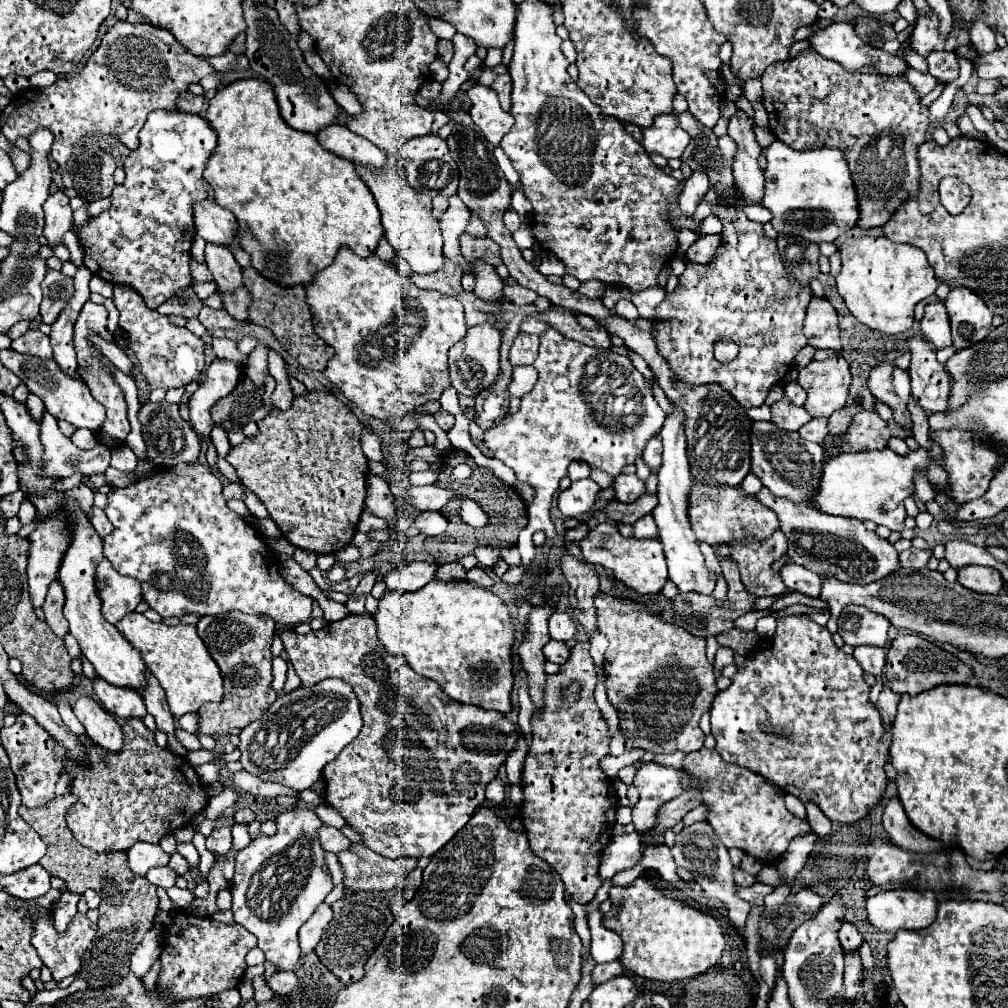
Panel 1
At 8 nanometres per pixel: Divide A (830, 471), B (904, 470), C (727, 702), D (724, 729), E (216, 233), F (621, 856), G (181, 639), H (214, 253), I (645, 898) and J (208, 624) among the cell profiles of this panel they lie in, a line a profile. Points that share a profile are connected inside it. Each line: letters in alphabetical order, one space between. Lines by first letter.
A B
C D
E
F
G
H
I
J

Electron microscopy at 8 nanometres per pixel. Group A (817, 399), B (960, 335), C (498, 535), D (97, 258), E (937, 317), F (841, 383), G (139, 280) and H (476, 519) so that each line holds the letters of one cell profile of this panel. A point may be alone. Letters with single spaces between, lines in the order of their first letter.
A F
B
C
D G
E
H

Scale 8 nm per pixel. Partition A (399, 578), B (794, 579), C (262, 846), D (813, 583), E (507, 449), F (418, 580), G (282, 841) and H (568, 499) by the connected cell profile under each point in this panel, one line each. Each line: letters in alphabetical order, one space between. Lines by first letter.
A F
B D
C G
E
H

